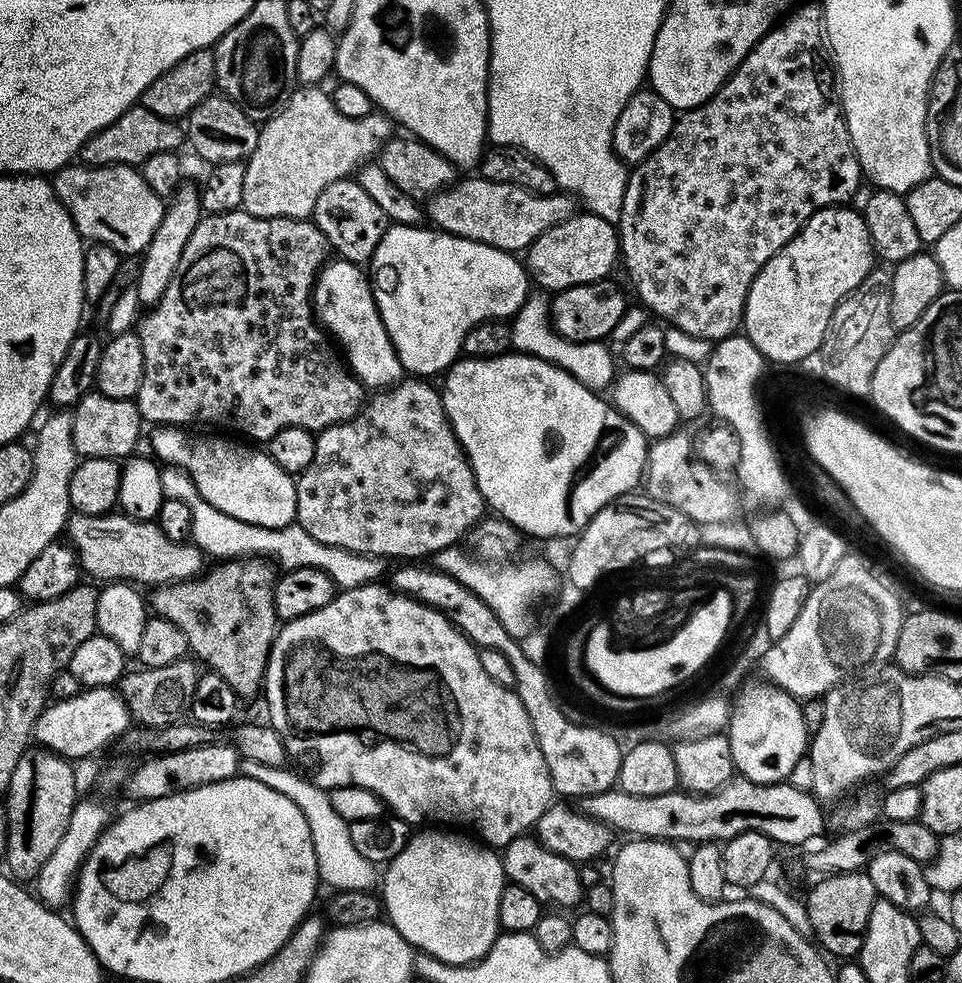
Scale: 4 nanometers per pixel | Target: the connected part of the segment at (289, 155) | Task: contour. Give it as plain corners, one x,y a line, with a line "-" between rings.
297,87
284,109
263,121
258,146
254,146
244,166
243,211
258,218
309,219
318,194
330,182
349,179
393,135
393,121
383,112
374,110
366,118
345,118
334,110
332,97
323,87

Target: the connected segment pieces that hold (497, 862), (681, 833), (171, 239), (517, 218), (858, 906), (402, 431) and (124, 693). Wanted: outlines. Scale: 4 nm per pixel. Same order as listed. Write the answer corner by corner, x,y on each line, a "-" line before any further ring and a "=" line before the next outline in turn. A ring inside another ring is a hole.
420,830
417,832
420,832
417,836
416,833
409,835
408,845
402,850
402,854
398,854
398,858
394,858
391,864
387,865
385,872
388,873
386,873
385,876
383,873
383,911
386,913
387,919
398,930
398,934
402,934
402,938
406,938
406,942
412,945
417,953
425,952
425,957
441,960
444,964
471,966
489,952
492,948
492,943
496,941
496,937
500,932
500,923
498,922
498,898
502,898
502,890
506,883
503,859
501,859
497,853
495,856
495,854
492,853
495,851
493,851
491,847
485,846
483,843
477,842
475,839
469,838
467,835
461,834
456,830
=
743,778
727,780
718,790
705,796
677,790
658,794
654,798
638,798
619,790
585,796
579,801
579,811
602,822
609,830
629,832
632,838
645,840
691,840
698,845
723,842
748,830
766,834
777,845
804,844
824,828
820,817
821,801
811,791
795,788
792,782
755,784
=
191,182
181,184
179,190
167,201
162,222
158,222
158,230
154,230
150,246
146,246
139,257
140,268
136,272
134,287
141,305
157,304
162,294
166,294
166,286
170,286
170,278
174,278
178,262
182,262
182,250
186,250
186,242
190,242
190,234
194,234
194,226
198,226
201,215
200,188
=
479,174
473,176
473,180
457,179
427,201
427,219
439,231
520,254
546,230
566,222
574,214
573,197
563,191
557,190
551,196
535,196
522,186
490,182
=
864,870
825,876
819,882
821,884
814,885
808,892
808,898
806,897
809,929
812,932
816,931
815,943
829,957
859,957
860,947
864,941
864,927
870,918
870,910
878,899
874,882
870,882
867,871
=
424,378
401,379
392,387
377,391
373,395
376,397
373,400
371,397
354,418
344,420
340,424
332,424
329,428
324,428
321,432
315,433
314,459
310,462
310,466
306,466
304,472
295,477
295,523
300,524
302,530
306,530
306,534
310,534
310,538
318,538
318,542
322,542
326,546
338,546
342,550
360,552
363,556
378,556
381,558
397,556
397,561
400,562
416,562
424,558
420,556
432,558
444,548
459,545
468,533
473,531
481,520
485,519
486,505
478,490
478,482
474,478
472,463
468,460
464,447
460,445
454,430
450,426
439,391
435,387
432,389
428,384
431,383
=
185,658
178,662
170,662
170,666
141,667
139,671
125,671
118,685
120,696
128,708
129,717
135,723
137,720
140,723
137,725
144,730
159,730
171,724
181,723
189,715
194,698
194,686
198,686
198,678
202,674
197,661

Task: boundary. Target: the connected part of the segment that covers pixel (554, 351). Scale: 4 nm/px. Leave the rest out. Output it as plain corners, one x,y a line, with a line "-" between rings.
529,295
521,308
516,311
515,316
511,317
512,348
518,352
524,352
528,356
540,356
546,362
556,364
574,378
578,378
578,382
582,382
588,388
593,390
611,389
618,375
618,367
616,368
611,354
608,353
609,345
599,340
574,342
558,335
552,325
549,297
544,296

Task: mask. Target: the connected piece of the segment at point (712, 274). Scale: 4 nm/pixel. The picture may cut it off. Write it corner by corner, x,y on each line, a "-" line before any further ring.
819,3
804,4
800,9
789,11
746,54
746,58
728,77
718,91
697,108
681,111
675,117
673,129
665,141
628,173
626,194
622,198
622,214
618,225
622,268
628,271
628,280
640,300
656,316
669,320
680,332
696,340
715,342
725,340
741,327
746,306
746,294
754,278
804,228
810,217
823,208
843,205
851,201
854,190
862,183
860,159
852,145
848,123
844,121
844,110
838,95
838,84
834,79
834,68
830,63
830,52
826,47
824,10

